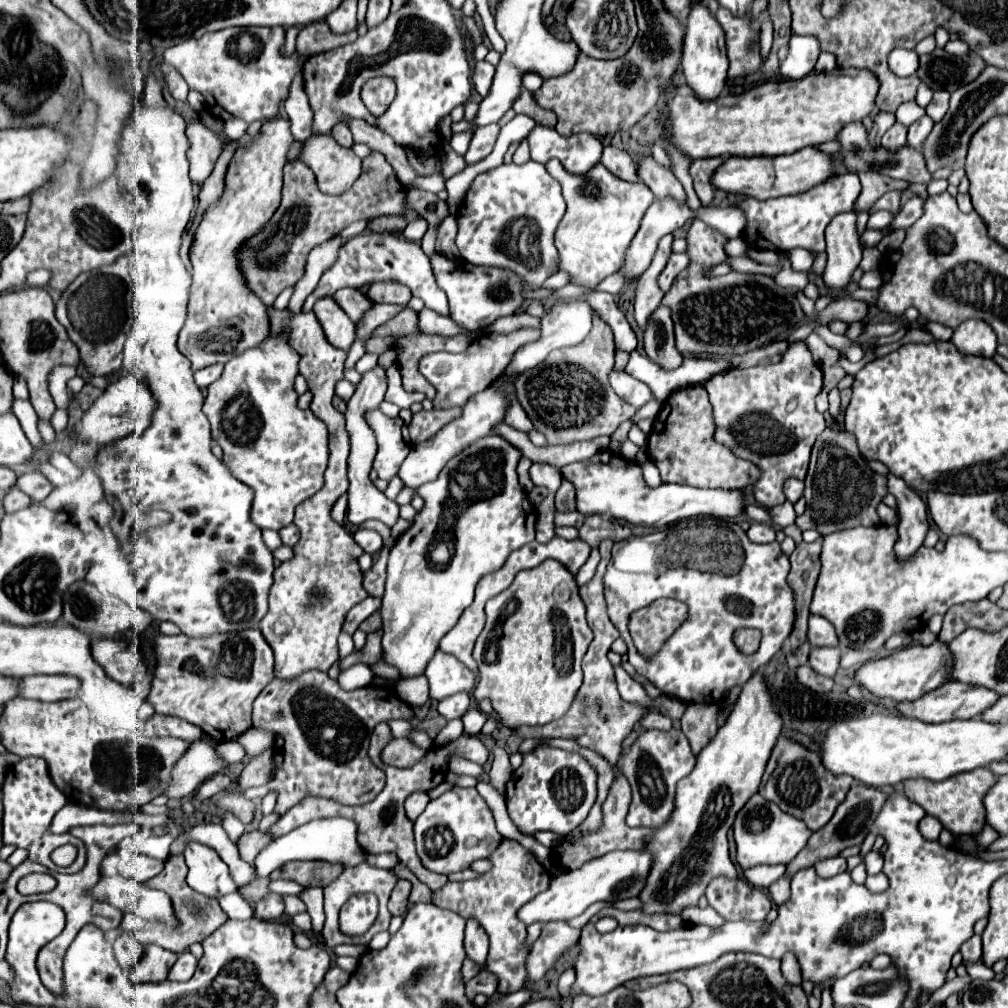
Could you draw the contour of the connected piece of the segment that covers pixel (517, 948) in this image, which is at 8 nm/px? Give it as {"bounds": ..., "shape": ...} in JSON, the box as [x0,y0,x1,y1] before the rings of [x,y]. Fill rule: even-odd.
{"bounds":[432,838,550,994],"shape":[[[502,838],[496,850],[490,852],[488,860],[492,862],[492,868],[484,874],[480,874],[476,880],[466,882],[446,882],[442,888],[432,892],[432,904],[452,910],[460,914],[462,918],[474,918],[482,924],[482,928],[490,936],[490,950],[486,958],[486,968],[494,972],[500,980],[498,992],[510,994],[524,986],[526,982],[526,968],[524,968],[524,956],[528,956],[528,946],[524,946],[526,940],[526,926],[516,920],[516,908],[524,906],[528,900],[532,900],[536,894],[540,894],[544,888],[548,888],[550,874],[546,868],[536,860],[534,854],[524,850],[524,846],[518,840]]]}

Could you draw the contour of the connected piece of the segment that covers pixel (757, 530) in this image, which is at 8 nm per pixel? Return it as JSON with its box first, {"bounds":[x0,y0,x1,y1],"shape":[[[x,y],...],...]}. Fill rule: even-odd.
{"bounds":[748,522,776,544],"shape":[[[752,522],[750,530],[748,530],[748,538],[758,544],[768,544],[768,542],[776,540],[776,530],[768,522]]]}

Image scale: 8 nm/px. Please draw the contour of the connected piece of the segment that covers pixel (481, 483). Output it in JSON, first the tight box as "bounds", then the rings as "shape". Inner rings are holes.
{"bounds":[382,434,536,678],"shape":[[[498,434],[486,436],[464,448],[456,454],[440,472],[438,480],[420,486],[416,492],[424,500],[424,508],[416,514],[414,524],[396,540],[396,546],[388,558],[388,580],[386,592],[382,596],[382,650],[386,650],[386,662],[394,664],[404,678],[412,678],[424,672],[428,660],[438,650],[440,638],[456,624],[460,614],[472,604],[474,600],[474,586],[476,582],[494,570],[498,570],[510,552],[522,548],[524,544],[534,540],[534,526],[536,514],[534,506],[530,504],[528,496],[518,484],[516,466],[522,458],[522,452],[504,440]],[[458,474],[466,474],[470,480],[458,482]],[[438,546],[448,548],[448,562],[440,562],[434,558]]]}

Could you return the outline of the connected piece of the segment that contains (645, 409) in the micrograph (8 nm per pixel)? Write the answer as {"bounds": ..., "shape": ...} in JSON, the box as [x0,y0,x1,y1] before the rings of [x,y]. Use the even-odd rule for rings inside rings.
{"bounds":[632,400,660,424],"shape":[[[652,400],[652,402],[648,402],[646,406],[642,406],[634,416],[632,416],[632,422],[636,424],[638,420],[644,420],[644,418],[654,418],[656,414],[658,414],[658,410],[660,410],[660,404],[656,404],[656,400]]]}

